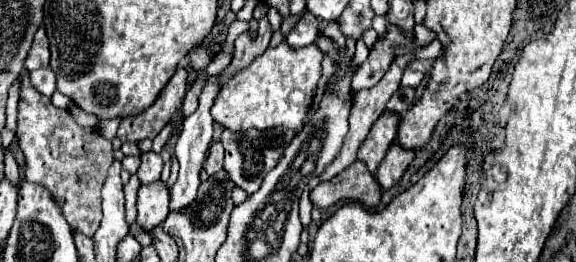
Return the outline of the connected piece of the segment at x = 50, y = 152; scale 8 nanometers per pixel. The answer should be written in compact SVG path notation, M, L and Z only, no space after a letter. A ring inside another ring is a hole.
M29 74L21 76L19 94L17 136L27 162L25 180L43 184L61 202L63 216L75 232L93 236L101 222L101 186L113 162L111 140L103 138L97 130L79 126L67 110L55 108L49 96L35 90Z

